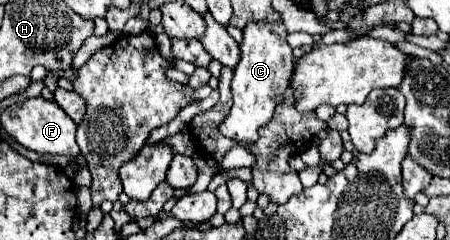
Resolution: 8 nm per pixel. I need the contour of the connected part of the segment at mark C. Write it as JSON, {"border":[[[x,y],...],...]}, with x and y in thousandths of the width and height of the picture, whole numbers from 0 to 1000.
{"border":[[[551,92],[538,125],[538,233],[529,275],[520,283],[520,333],[516,333],[516,392],[520,392],[520,442],[489,517],[489,550],[502,575],[516,575],[524,592],[560,600],[573,575],[573,533],[587,525],[604,475],[618,425],[627,417],[631,375],[644,358],[649,292],[653,292],[653,233],[649,200],[636,175],[636,117],[631,100],[600,100],[600,92]]]}

